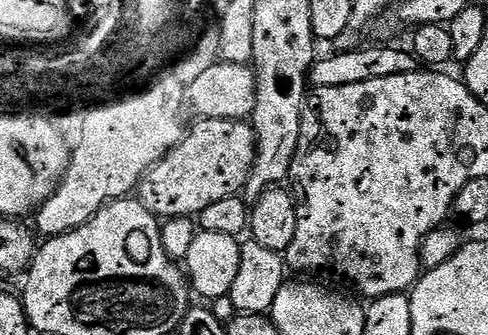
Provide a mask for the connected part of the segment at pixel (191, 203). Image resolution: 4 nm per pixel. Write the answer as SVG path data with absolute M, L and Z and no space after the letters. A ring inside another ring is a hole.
M198 119L198 124L186 131L183 142L175 146L175 150L167 153L149 173L143 177L139 185L139 199L147 211L158 218L170 220L176 216L200 217L207 206L220 202L223 198L238 195L249 181L249 175L255 162L257 153L257 136L253 133L252 123L244 119L239 120L214 120Z

